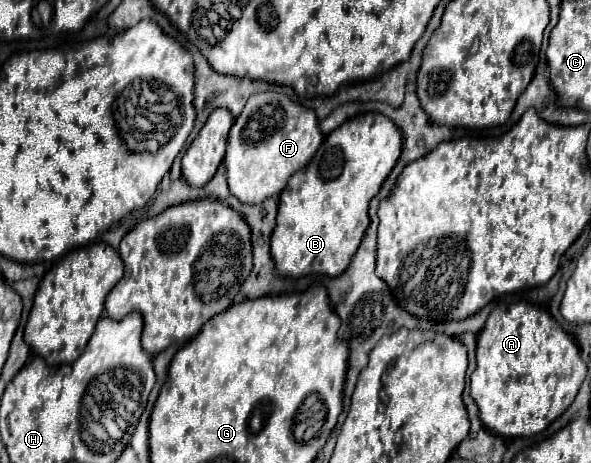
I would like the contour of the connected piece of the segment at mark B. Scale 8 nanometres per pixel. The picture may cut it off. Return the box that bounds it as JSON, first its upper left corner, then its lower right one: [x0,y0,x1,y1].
[271,112,403,276]

